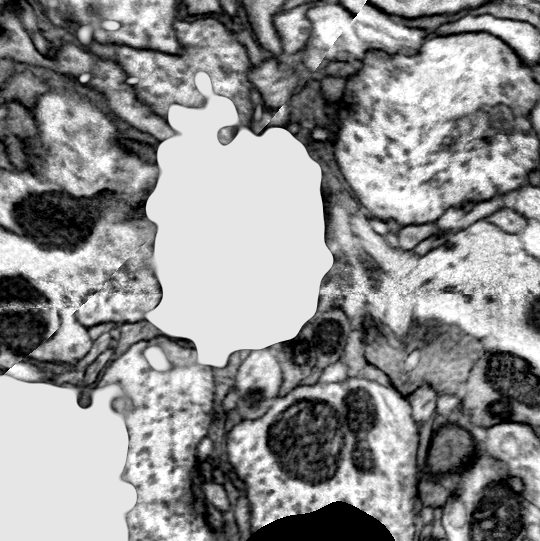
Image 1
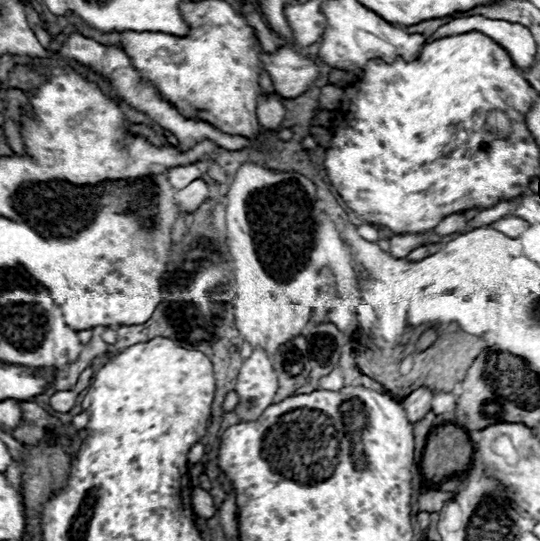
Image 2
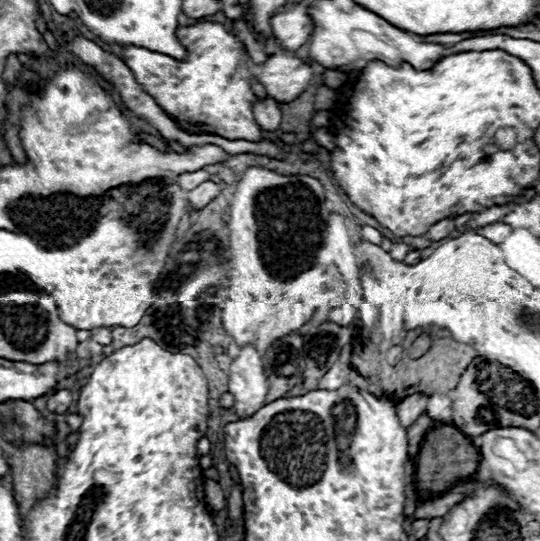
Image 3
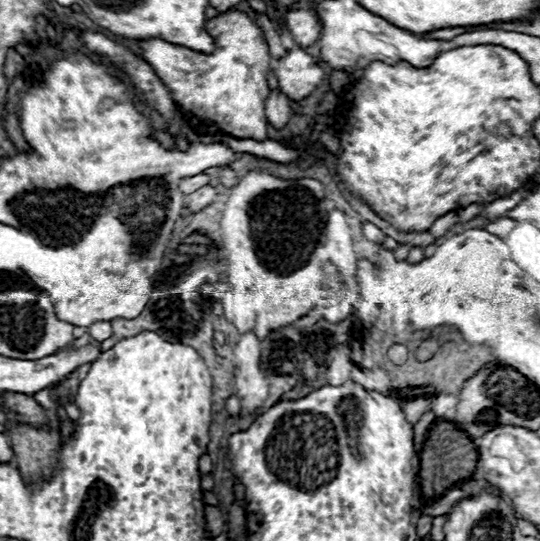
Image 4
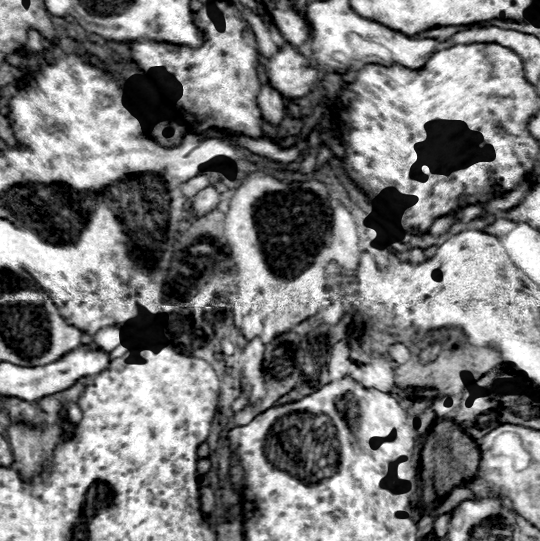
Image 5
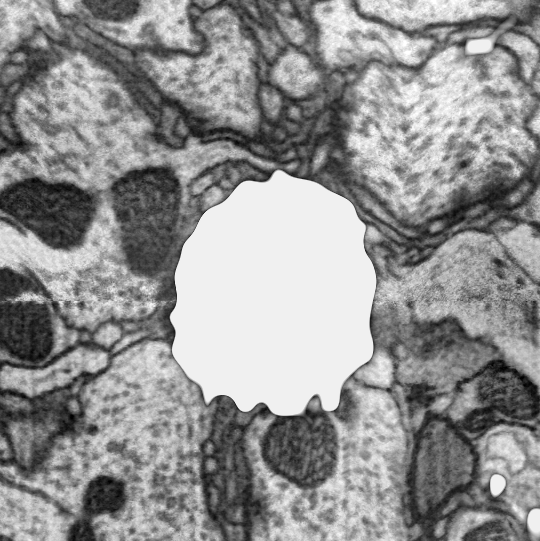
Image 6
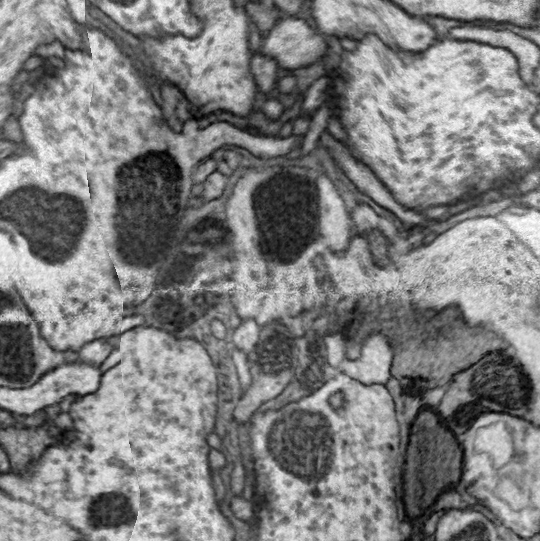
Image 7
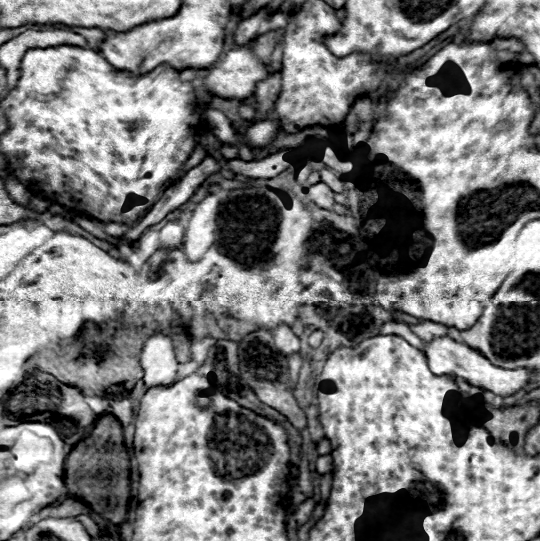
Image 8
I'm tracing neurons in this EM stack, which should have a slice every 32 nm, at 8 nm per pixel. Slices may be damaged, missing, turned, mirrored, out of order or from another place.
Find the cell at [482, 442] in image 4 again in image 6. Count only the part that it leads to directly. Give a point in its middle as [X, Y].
[538, 479]

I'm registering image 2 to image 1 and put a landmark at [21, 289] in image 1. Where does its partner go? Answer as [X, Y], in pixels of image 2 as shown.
[22, 279]

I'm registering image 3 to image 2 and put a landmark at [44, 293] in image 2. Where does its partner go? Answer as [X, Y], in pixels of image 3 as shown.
[47, 296]

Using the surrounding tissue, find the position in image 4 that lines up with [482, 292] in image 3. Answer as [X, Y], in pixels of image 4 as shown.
[494, 293]

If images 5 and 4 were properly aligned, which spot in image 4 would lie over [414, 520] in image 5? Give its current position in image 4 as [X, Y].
[412, 522]

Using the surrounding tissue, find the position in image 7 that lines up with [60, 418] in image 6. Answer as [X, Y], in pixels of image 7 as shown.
[53, 434]

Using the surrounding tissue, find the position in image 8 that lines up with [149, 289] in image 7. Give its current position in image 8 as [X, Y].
[382, 299]

